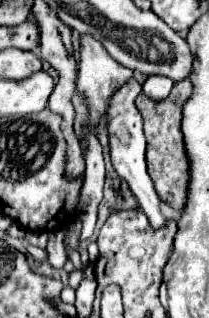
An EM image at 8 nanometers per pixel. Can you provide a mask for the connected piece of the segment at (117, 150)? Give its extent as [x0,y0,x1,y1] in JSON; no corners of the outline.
[106,78,166,228]

